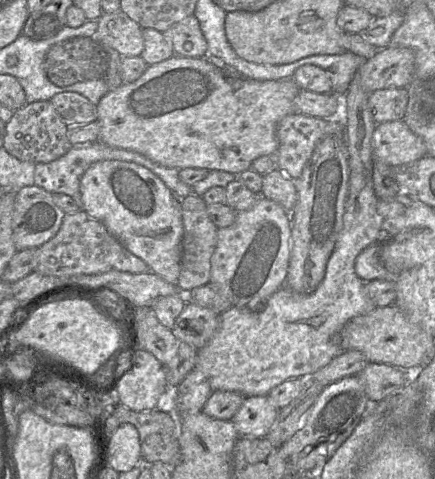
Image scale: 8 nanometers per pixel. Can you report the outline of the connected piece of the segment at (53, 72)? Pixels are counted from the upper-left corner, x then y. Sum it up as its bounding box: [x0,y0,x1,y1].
[44,37,108,87]

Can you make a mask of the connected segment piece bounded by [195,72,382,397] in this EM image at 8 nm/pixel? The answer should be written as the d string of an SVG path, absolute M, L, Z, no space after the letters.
M357 72L343 96L342 112L338 117L344 121L345 142L348 151L349 192L343 215L343 227L326 265L325 275L311 294L297 293L285 285L273 293L261 311L245 306L232 306L220 315L220 325L211 340L198 349L196 366L207 377L212 391L233 391L244 397L265 396L271 389L290 378L307 379L326 366L342 352L341 330L355 316L368 313L374 308L366 291L366 282L355 273L356 257L365 248L377 244L382 219L377 213L378 198L373 190L370 171L373 164L372 136L376 122L372 117L368 99L370 94L362 87Z

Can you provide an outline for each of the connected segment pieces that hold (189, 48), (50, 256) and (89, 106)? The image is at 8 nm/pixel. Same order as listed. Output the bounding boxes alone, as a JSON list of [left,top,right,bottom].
[[162,16,208,58],[34,210,151,277],[50,92,97,127]]

